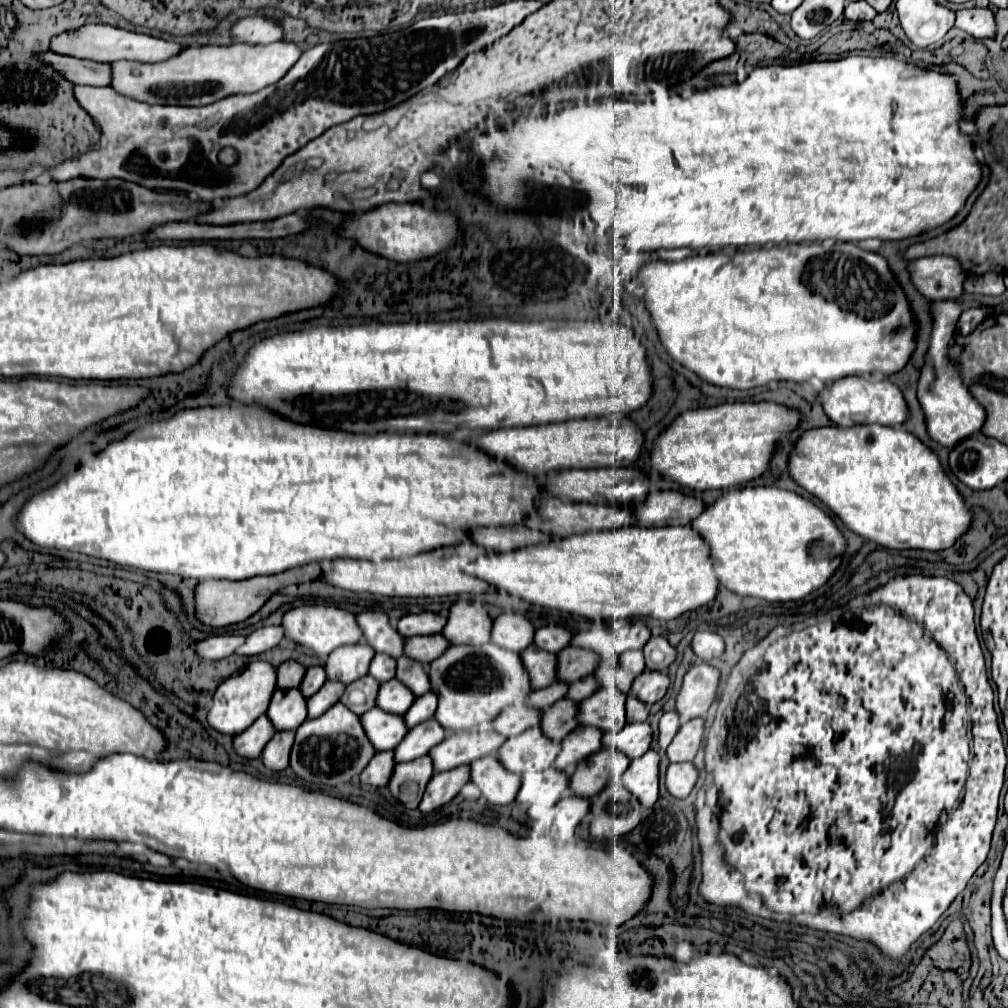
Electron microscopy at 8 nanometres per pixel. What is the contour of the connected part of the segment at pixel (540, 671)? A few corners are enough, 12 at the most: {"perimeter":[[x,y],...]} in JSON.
{"perimeter":[[536,645],[520,653],[532,689],[556,681],[558,659]]}

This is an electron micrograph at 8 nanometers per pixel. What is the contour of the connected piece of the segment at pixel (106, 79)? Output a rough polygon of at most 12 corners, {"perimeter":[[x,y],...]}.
{"perimeter":[[52,51],[40,61],[72,85],[108,85],[110,65]]}

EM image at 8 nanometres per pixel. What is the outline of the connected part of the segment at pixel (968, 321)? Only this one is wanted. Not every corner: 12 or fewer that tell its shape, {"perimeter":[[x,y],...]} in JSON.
{"perimeter":[[968,309],[960,315],[956,331],[970,335],[986,317],[982,309]]}

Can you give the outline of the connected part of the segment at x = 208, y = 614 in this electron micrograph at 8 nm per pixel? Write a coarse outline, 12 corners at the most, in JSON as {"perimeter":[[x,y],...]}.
{"perimeter":[[320,563],[196,587],[196,613],[214,627],[246,621],[274,593],[318,579]]}

